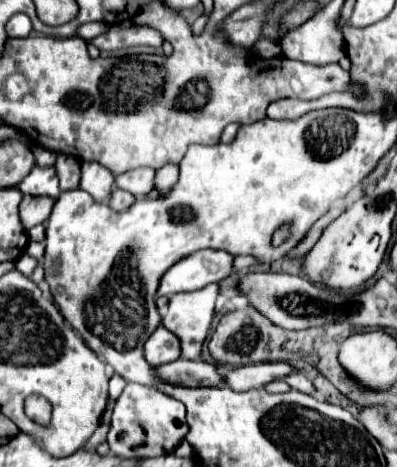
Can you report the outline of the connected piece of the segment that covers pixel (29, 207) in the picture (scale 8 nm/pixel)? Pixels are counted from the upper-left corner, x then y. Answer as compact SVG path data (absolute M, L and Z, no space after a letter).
M24 196L22 198L22 204L18 206L18 214L20 214L22 226L26 230L30 230L32 226L42 224L44 220L48 220L52 206L54 206L54 200L52 198L46 200L46 196L40 196L40 198Z

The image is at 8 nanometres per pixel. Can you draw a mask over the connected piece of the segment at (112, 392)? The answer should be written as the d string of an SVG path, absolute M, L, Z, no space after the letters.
M114 372L109 380L109 397L116 400L116 398L122 394L122 391L127 383L128 382L126 382L122 376L118 376L118 374Z

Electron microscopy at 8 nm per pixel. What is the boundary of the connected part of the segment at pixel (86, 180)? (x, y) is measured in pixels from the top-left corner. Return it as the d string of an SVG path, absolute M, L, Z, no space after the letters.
M82 162L82 178L80 188L92 194L94 200L100 200L100 196L107 197L114 188L114 176L108 168L96 162Z

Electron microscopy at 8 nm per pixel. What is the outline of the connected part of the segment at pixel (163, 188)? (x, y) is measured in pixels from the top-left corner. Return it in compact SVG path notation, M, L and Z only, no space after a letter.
M166 164L156 170L154 188L158 190L160 196L166 196L170 192L170 188L174 188L176 182L178 182L178 166L176 164Z

